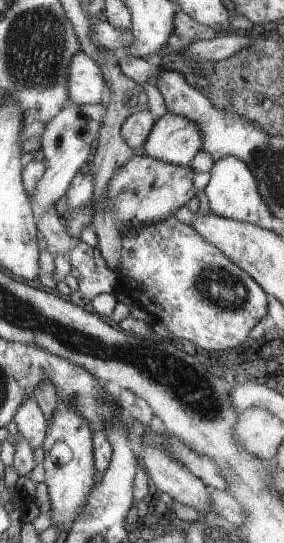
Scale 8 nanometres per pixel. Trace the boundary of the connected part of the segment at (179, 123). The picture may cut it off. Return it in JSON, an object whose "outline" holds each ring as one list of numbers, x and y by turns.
{"outline":[[167,111,153,126,142,155,188,167,203,146,203,135,195,121]]}

